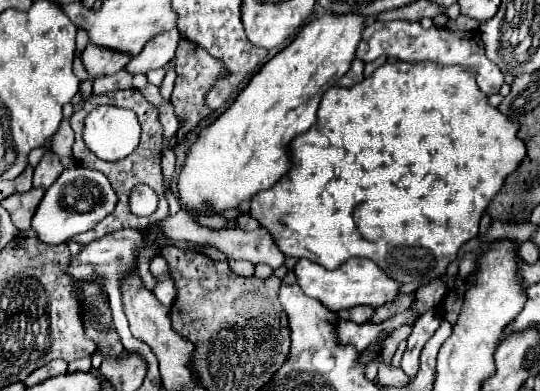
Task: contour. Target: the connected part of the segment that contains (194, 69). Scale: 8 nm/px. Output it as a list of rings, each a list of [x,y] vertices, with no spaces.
[[[181,41],[177,49],[177,79],[175,79],[175,89],[171,93],[171,103],[175,107],[175,115],[179,119],[179,131],[177,131],[177,143],[181,143],[209,113],[211,109],[205,105],[205,97],[209,89],[215,85],[215,81],[227,77],[227,69],[223,67],[223,61],[211,57],[203,47],[191,43],[191,41]]]

